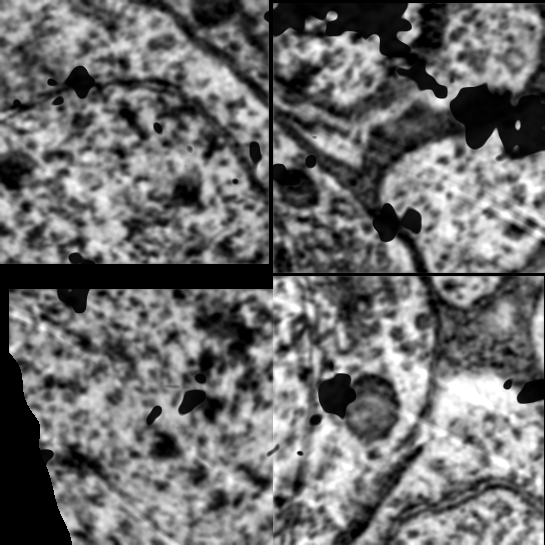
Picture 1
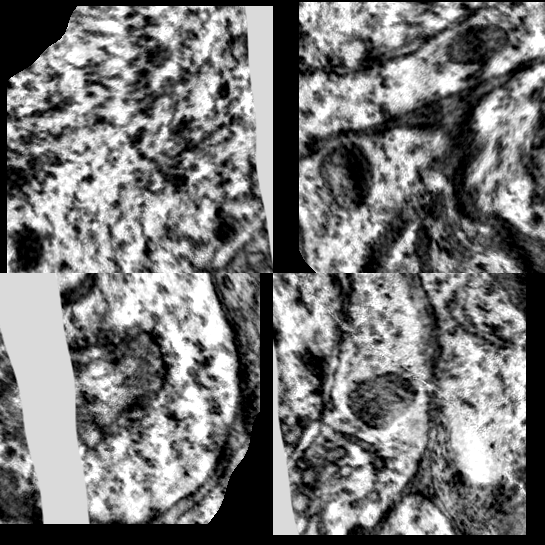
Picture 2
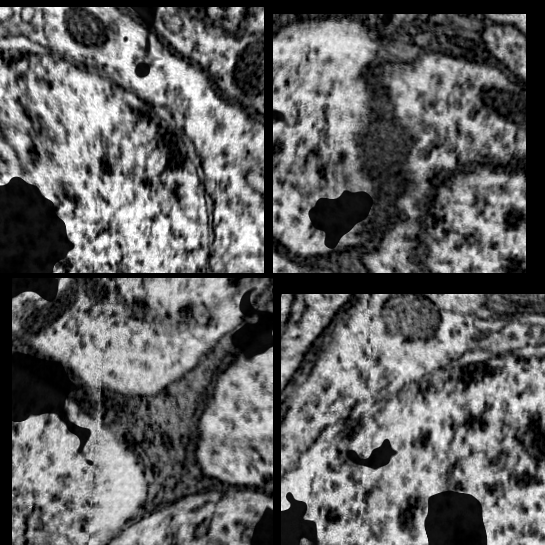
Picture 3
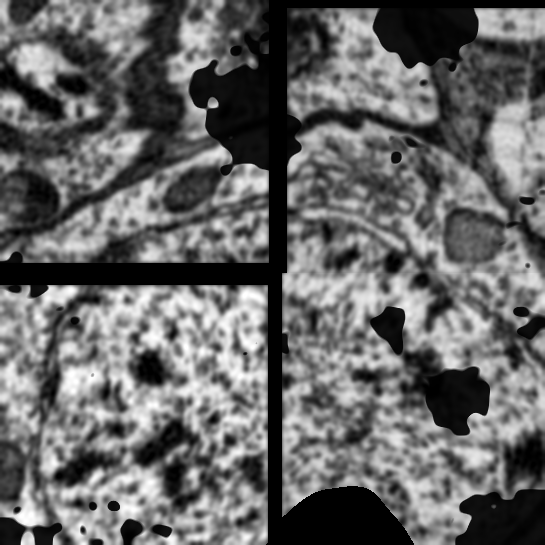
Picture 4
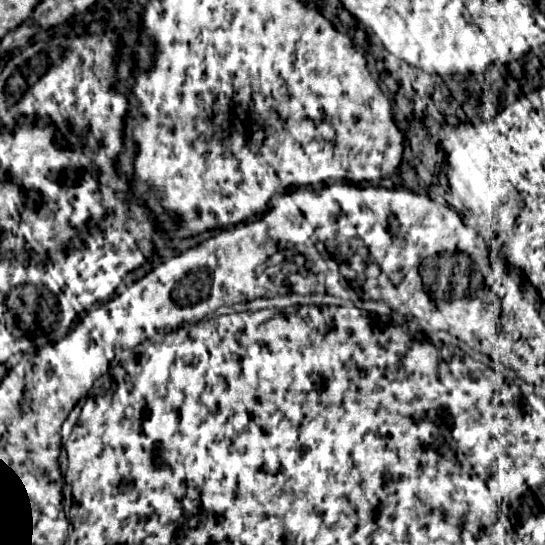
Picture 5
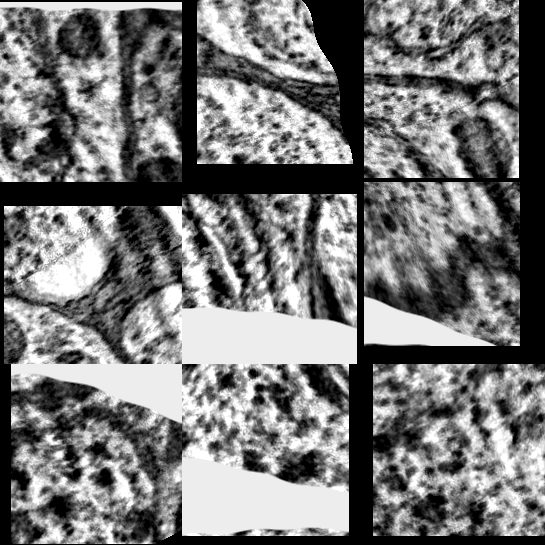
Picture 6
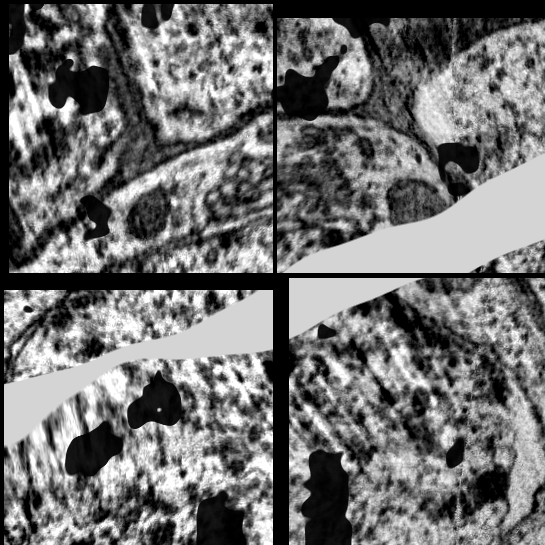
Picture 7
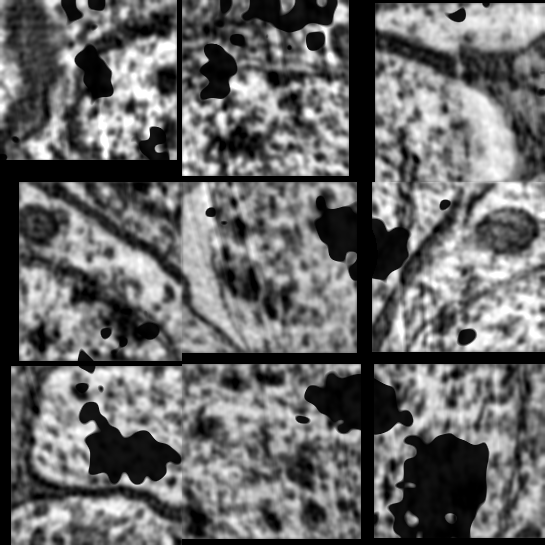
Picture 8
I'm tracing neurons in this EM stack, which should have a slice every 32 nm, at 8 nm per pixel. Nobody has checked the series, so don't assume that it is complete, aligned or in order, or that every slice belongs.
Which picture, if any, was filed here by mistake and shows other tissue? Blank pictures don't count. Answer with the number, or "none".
none

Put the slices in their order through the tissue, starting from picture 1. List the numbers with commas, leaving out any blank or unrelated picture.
1, 8, 3, 6, 7, 5, 4, 2

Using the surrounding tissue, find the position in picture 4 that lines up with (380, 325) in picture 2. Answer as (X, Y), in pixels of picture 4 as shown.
(515, 294)

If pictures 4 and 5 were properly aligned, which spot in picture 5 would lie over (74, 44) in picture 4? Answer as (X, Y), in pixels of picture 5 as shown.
(61, 136)

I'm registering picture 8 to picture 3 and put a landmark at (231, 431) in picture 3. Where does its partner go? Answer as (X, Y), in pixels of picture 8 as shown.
(56, 437)

